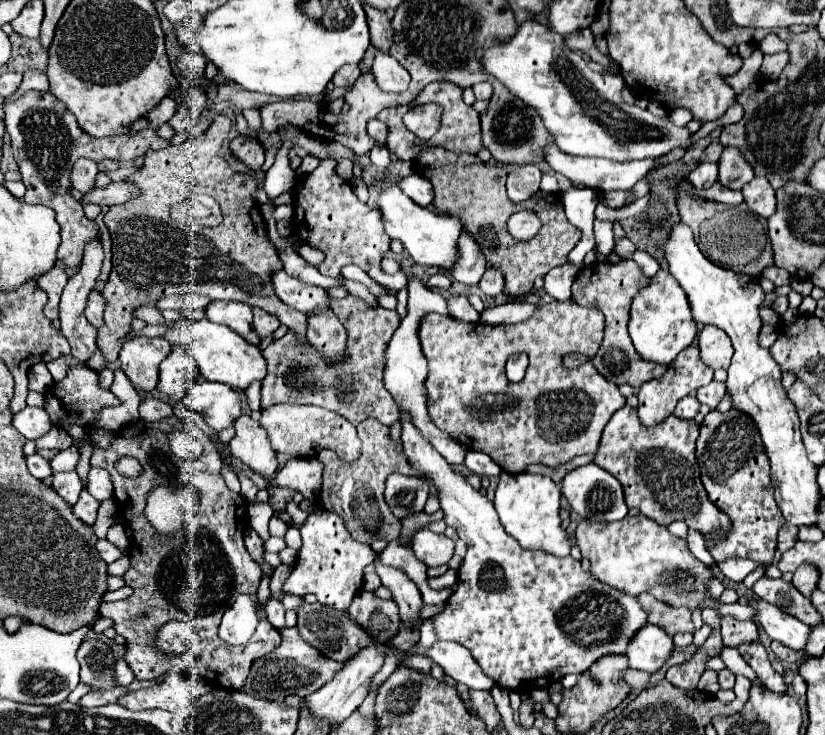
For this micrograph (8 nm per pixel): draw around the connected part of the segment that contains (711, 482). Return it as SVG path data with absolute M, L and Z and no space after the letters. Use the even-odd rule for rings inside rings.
M711 410L705 416L697 438L697 462L709 500L731 520L729 534L721 538L719 544L707 544L715 562L725 558L749 558L761 564L771 564L777 548L777 532L785 520L773 498L767 454L763 452L759 430L751 424L751 418L735 410L725 414Z

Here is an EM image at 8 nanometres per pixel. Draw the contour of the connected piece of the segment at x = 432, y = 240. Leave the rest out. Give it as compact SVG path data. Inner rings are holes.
M399 180L393 182L383 182L383 194L379 198L379 208L383 212L383 220L385 220L385 230L391 238L397 238L403 242L405 250L411 254L411 258L421 264L421 266L435 266L441 270L451 272L453 266L459 260L459 234L463 230L461 220L457 216L449 216L449 214L437 214L431 212L427 208L417 206L411 198L407 198L401 190L399 190Z

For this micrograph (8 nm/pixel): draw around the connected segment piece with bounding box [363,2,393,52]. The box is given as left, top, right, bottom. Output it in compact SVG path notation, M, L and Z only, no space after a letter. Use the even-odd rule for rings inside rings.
M363 2L365 14L367 14L367 24L369 24L369 34L371 34L371 44L383 52L389 52L393 32L391 32L391 20L383 10L377 10Z

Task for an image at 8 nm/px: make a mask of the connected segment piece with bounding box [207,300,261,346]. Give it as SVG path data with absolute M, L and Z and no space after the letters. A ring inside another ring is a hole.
M213 300L207 306L207 318L211 322L229 326L241 338L245 338L247 342L251 342L255 346L259 346L259 342L261 342L255 328L253 328L253 310L247 304L241 304L241 302L227 304L227 302L221 302L221 300Z

